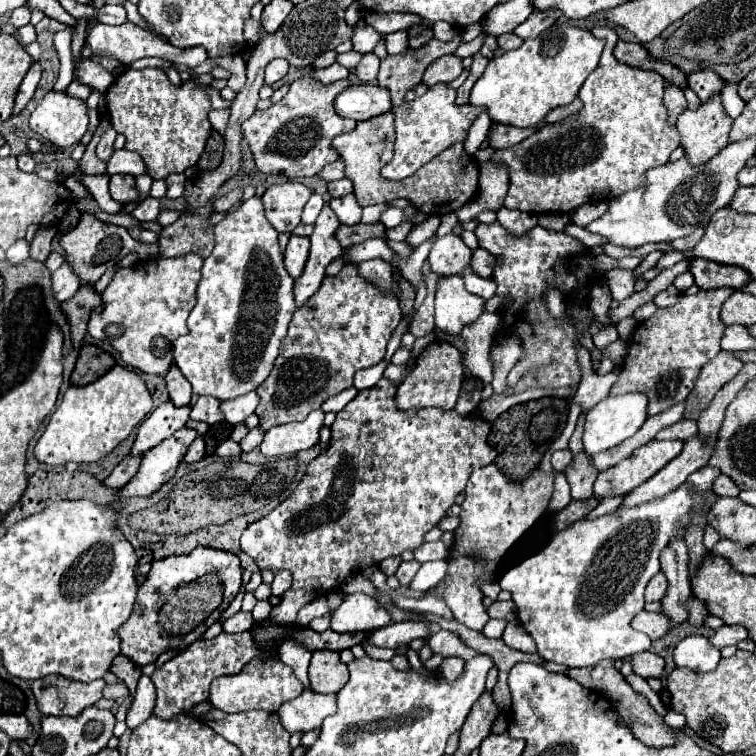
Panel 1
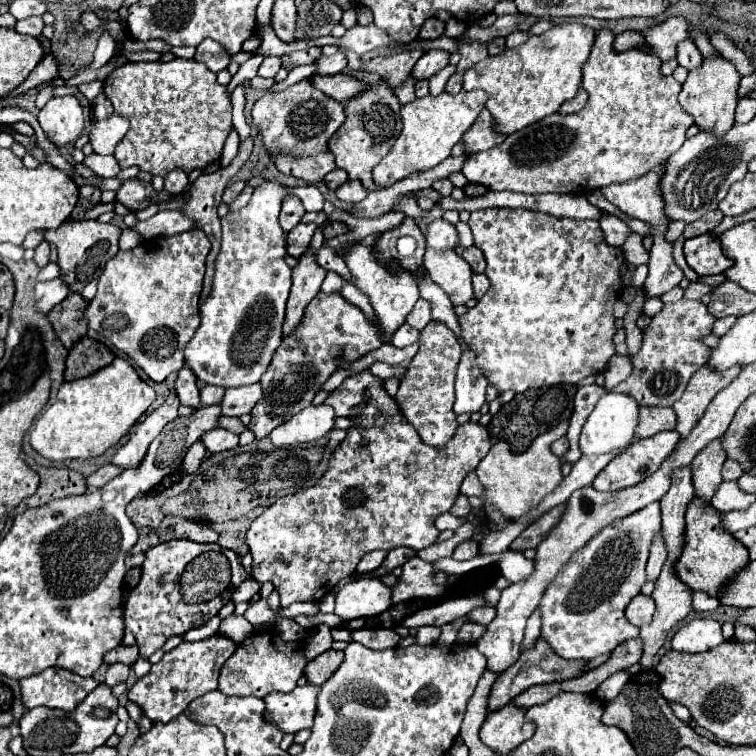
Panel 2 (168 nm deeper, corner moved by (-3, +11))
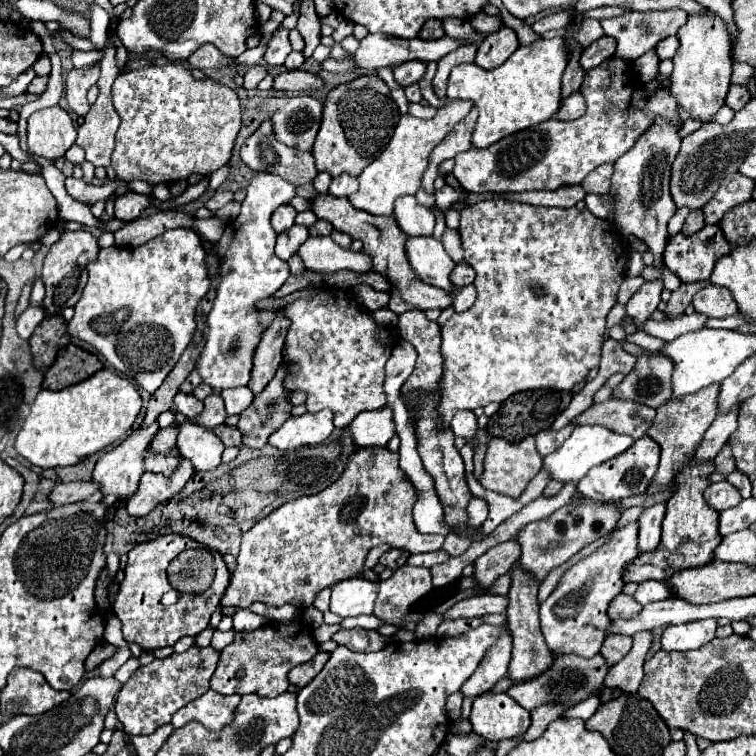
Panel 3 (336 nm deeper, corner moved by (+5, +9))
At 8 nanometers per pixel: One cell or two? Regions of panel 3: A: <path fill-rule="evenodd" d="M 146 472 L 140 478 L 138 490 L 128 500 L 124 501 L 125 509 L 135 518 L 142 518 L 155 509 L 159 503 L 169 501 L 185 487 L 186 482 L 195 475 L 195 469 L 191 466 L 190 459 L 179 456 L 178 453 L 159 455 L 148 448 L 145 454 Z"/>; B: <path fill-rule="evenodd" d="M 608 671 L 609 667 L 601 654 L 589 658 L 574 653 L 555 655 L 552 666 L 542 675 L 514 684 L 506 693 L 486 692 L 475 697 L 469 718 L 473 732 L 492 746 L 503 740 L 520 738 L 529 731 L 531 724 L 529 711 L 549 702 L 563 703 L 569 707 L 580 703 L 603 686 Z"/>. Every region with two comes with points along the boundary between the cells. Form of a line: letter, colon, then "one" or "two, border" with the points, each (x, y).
A: two, border (181, 457), (179, 464), (170, 474), (166, 475), (153, 471), (146, 472)
B: two, border (507, 694), (518, 702), (528, 711)

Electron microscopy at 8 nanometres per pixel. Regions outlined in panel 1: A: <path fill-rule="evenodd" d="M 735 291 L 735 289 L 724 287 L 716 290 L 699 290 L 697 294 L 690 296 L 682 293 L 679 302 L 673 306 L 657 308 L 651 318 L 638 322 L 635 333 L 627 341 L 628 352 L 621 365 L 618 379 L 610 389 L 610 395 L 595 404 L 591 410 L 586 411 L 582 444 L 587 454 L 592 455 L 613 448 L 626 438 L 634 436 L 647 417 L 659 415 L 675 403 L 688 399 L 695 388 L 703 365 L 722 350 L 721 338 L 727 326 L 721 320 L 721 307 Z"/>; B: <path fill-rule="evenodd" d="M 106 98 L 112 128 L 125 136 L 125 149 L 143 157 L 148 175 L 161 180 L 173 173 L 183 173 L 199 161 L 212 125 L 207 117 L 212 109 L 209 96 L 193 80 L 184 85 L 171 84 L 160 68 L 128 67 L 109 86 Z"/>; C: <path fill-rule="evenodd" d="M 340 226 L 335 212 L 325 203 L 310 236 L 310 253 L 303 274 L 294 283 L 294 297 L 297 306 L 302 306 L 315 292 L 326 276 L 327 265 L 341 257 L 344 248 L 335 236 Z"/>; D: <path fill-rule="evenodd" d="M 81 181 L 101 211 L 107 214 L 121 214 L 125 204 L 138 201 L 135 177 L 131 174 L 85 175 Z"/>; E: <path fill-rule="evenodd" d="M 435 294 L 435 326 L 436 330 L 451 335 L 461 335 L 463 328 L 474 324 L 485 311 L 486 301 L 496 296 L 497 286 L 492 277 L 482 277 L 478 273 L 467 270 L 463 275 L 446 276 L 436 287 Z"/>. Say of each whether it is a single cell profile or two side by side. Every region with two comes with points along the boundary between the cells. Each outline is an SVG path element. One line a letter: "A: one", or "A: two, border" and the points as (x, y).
A: two, border (610, 395), (628, 391), (642, 391), (646, 395), (647, 412), (650, 415)
B: one
C: one
D: two, border (110, 176), (107, 185), (108, 192), (116, 203), (119, 202), (123, 205)
E: two, border (462, 275), (461, 279), (464, 287), (471, 293), (475, 293), (486, 300)

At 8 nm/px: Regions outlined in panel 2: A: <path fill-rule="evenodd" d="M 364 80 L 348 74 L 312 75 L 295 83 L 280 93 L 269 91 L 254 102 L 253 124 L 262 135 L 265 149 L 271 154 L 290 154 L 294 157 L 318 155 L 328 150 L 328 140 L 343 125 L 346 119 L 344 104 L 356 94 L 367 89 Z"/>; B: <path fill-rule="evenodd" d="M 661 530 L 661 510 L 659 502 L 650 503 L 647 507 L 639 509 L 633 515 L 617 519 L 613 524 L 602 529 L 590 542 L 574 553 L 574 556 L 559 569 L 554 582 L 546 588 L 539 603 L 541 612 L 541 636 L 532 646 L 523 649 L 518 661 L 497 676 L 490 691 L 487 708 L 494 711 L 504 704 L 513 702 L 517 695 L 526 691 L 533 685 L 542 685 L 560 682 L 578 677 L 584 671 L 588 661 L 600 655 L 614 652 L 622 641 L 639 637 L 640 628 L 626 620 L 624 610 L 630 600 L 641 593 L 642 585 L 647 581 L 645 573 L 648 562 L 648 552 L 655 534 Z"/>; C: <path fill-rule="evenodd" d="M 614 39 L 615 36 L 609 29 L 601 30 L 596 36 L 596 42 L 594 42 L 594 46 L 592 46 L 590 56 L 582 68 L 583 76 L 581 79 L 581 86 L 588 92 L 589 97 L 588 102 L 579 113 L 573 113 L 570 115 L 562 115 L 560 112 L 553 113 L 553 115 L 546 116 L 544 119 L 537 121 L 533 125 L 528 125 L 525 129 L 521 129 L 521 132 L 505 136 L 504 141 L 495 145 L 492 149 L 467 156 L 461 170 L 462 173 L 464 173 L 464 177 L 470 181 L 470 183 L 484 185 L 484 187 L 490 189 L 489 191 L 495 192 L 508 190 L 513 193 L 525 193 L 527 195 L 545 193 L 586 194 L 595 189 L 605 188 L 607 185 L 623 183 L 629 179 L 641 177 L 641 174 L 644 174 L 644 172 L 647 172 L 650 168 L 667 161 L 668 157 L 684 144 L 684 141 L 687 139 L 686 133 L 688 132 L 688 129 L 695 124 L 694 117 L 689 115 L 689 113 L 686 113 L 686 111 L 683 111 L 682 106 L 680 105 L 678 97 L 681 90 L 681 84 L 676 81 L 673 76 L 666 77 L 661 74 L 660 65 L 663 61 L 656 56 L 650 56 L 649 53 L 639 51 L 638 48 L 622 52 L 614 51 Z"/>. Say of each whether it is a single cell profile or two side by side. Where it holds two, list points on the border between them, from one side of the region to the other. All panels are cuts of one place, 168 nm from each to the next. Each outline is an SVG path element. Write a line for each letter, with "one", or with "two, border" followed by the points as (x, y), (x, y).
A: two, border (309, 79), (309, 82), (314, 87), (317, 87), (327, 96), (343, 104)
B: two, border (541, 635), (563, 658), (581, 659), (586, 662)
C: one

